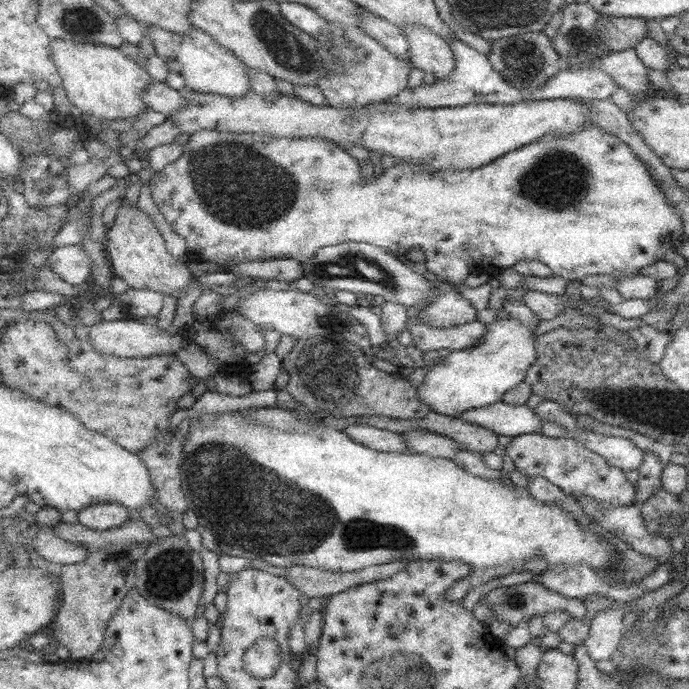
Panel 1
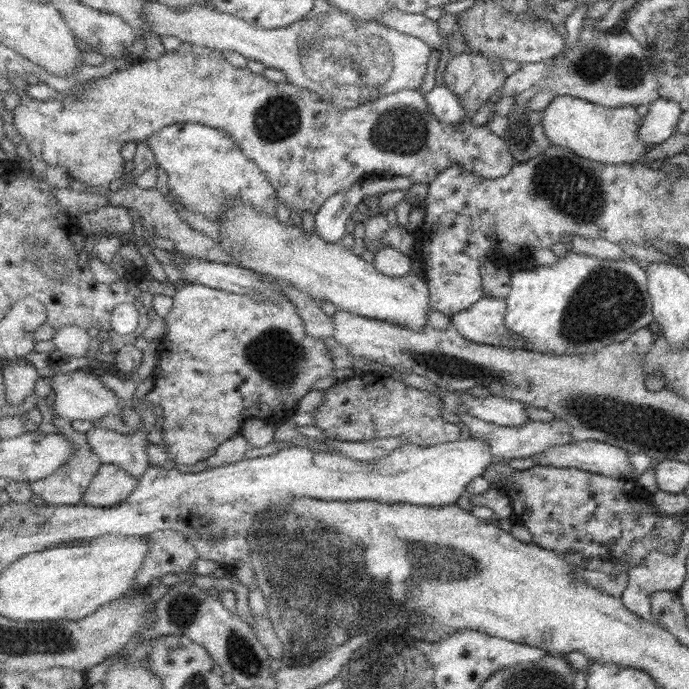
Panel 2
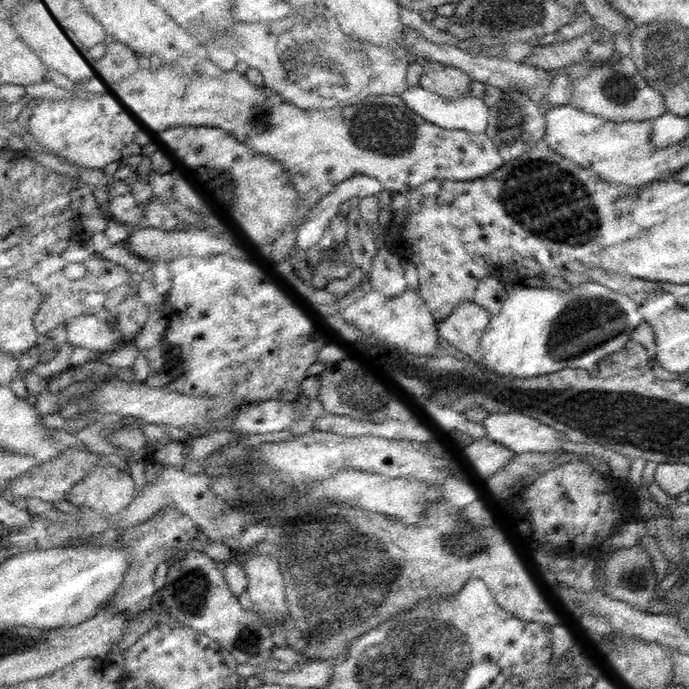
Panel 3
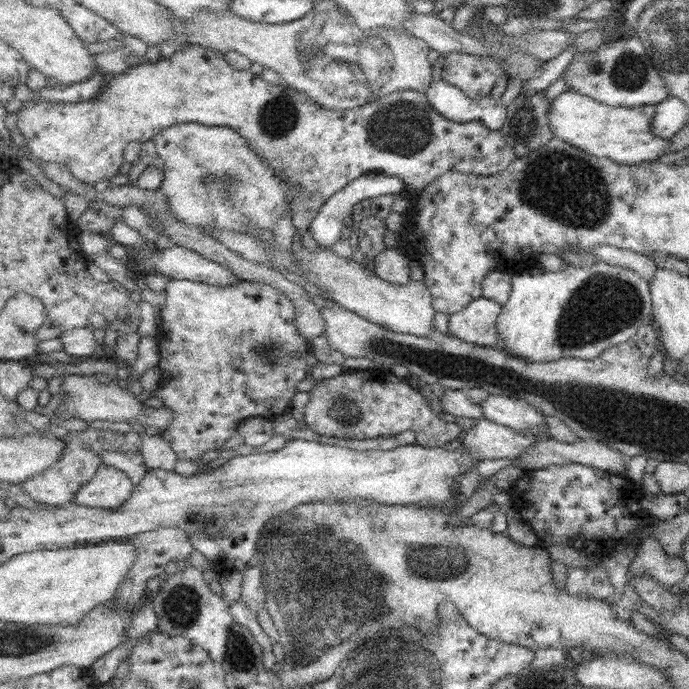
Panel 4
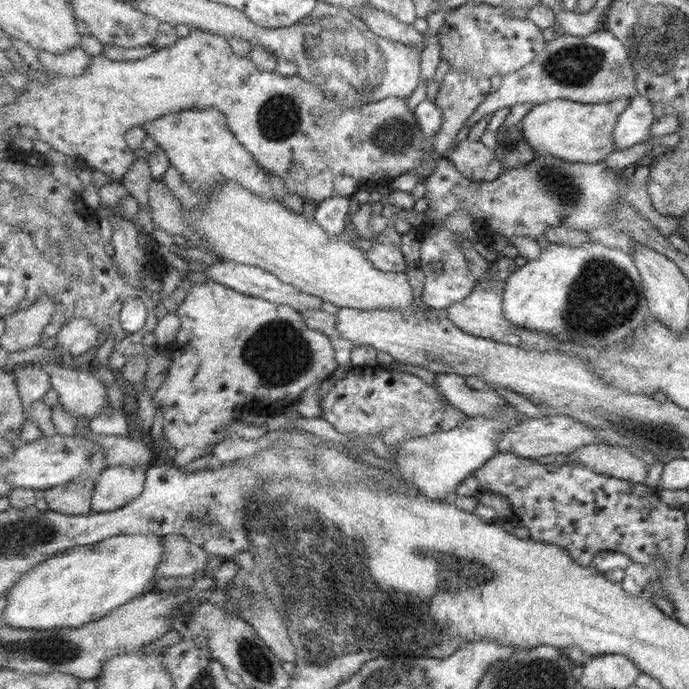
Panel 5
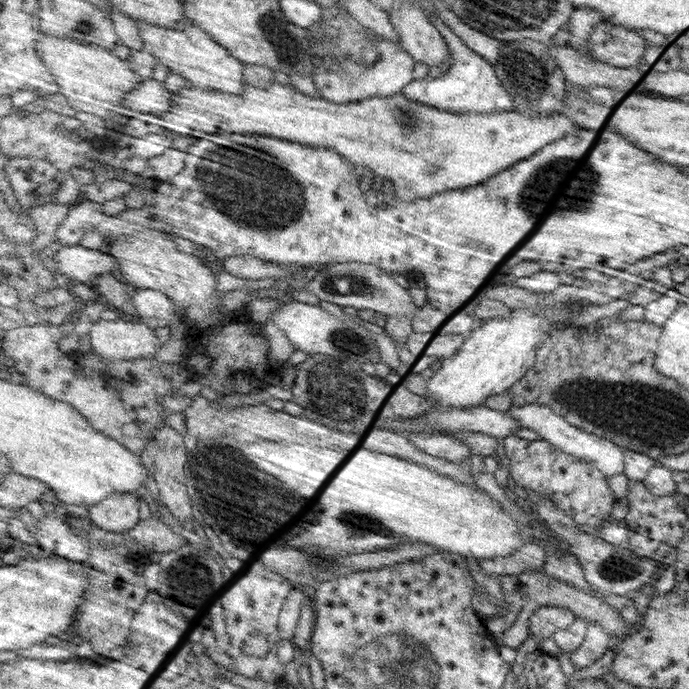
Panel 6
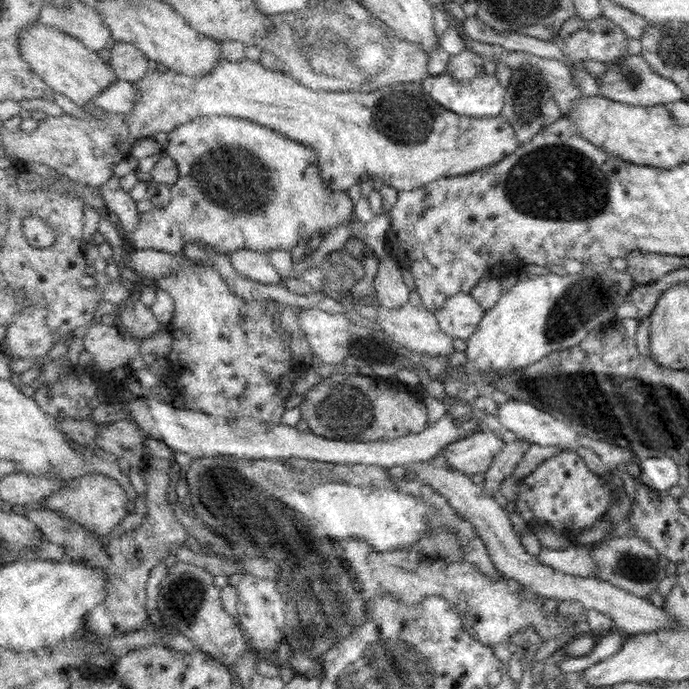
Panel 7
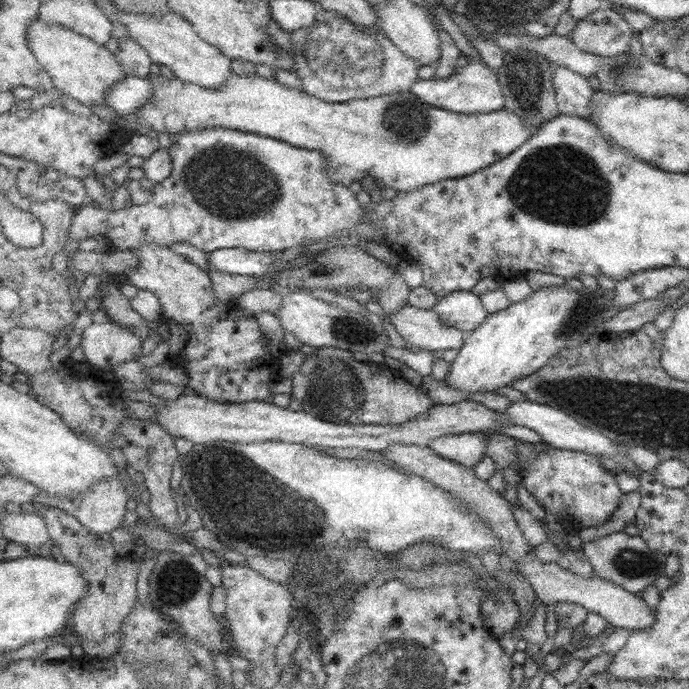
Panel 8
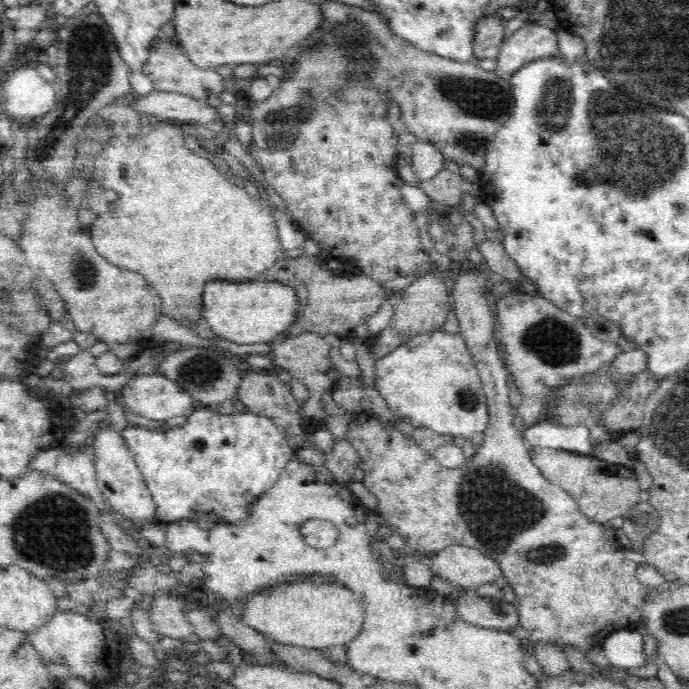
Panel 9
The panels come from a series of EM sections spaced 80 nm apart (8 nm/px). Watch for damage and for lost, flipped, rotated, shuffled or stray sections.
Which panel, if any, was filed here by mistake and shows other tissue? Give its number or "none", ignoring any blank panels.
9

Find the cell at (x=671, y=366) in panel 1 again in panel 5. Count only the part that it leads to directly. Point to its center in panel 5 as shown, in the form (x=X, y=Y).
(x=669, y=293)

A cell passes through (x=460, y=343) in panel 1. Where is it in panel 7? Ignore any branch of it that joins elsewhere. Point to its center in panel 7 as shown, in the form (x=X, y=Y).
(x=420, y=328)

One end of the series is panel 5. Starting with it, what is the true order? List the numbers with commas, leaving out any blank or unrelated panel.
5, 2, 4, 3, 7, 8, 6, 1

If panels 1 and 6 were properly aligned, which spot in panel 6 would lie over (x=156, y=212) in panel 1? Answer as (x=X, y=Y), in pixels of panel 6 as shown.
(x=164, y=214)

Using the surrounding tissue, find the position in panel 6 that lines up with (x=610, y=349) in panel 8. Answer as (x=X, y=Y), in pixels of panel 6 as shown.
(x=603, y=343)

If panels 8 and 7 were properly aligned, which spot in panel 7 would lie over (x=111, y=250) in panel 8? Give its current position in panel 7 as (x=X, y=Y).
(x=128, y=250)

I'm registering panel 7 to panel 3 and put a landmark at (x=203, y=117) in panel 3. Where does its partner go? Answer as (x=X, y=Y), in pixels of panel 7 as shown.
(x=216, y=106)

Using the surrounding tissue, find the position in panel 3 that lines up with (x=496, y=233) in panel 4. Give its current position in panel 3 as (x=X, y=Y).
(x=486, y=238)

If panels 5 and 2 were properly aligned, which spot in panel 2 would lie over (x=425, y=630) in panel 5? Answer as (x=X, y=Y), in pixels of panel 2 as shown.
(x=418, y=617)

